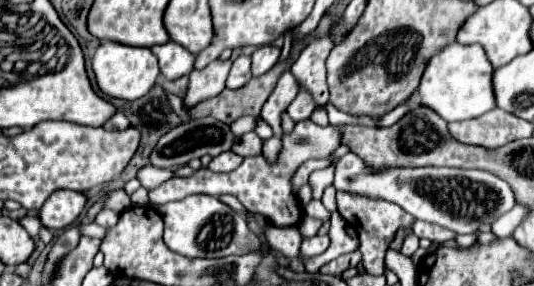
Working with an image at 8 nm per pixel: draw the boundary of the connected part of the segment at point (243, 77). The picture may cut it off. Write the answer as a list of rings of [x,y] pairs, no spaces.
[[[241,55],[241,57],[237,57],[237,59],[233,61],[231,73],[229,73],[229,77],[227,77],[227,87],[229,87],[229,89],[239,89],[239,87],[243,87],[245,83],[249,83],[251,77],[253,77],[253,75],[251,75],[251,57]]]

